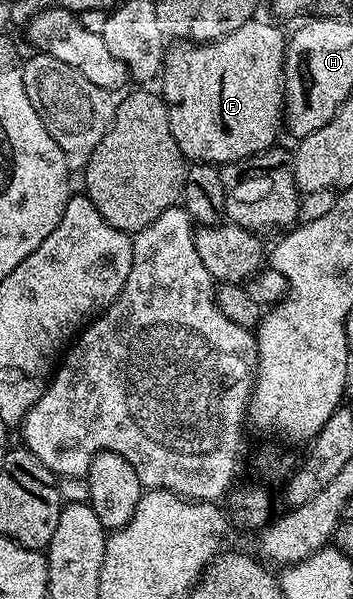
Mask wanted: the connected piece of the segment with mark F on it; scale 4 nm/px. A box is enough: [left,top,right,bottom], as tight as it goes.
[159,17,287,165]

